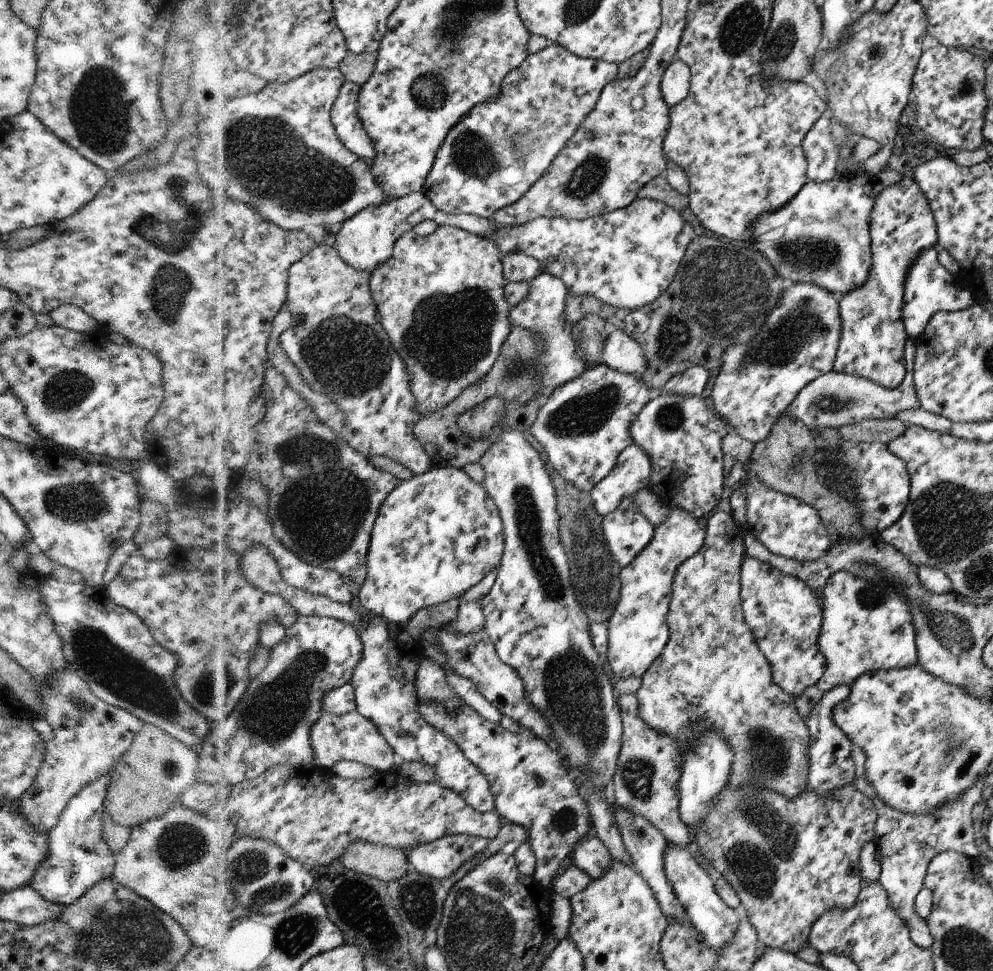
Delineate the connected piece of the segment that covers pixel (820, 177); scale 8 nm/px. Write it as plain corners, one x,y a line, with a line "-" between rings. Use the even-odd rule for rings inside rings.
820,118
803,140
803,151
807,157
807,182
828,182
836,177
836,165
841,160
840,145
851,140
851,134
845,126
833,119

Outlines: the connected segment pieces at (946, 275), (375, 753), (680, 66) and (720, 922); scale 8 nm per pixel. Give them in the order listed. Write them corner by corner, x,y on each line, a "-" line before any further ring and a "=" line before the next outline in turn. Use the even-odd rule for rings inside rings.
938,247
928,248
928,251
924,251
916,259
915,266
911,268
906,282
904,292
906,306
903,307
903,321
907,335
912,339
923,334
936,312
956,312
976,305
974,294
959,283
958,274
948,272
948,269
940,264
938,249
=
359,710
344,715
324,711
322,718
312,730
312,744
315,744
315,763
317,766
333,769
344,761
358,761
380,772
392,771
401,760
395,748
388,742
379,725
364,716
=
680,59
671,62
663,75
662,83
663,98
670,107
682,103
691,92
691,69
684,61
=
667,844
666,852
666,873
668,880
674,886
676,896
679,897
682,908
687,909
687,920
690,920
699,929
700,937
710,946
719,952
724,950
726,942
734,938
738,930
741,911
737,911
729,906
718,893
715,883
702,866
688,852
688,845
672,846

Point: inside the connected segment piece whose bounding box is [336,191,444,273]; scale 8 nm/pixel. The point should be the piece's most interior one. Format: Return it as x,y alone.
369,239

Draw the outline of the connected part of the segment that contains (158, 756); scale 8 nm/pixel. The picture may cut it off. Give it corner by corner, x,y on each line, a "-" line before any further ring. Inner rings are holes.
145,723
132,740
130,748
118,758
113,767
114,780
108,786
104,809
112,816
112,820
122,827
134,828
160,817
168,812
188,786
198,784
198,749
189,747
177,738
166,734
161,728
152,723
-
140,776
154,776
152,780
134,780

